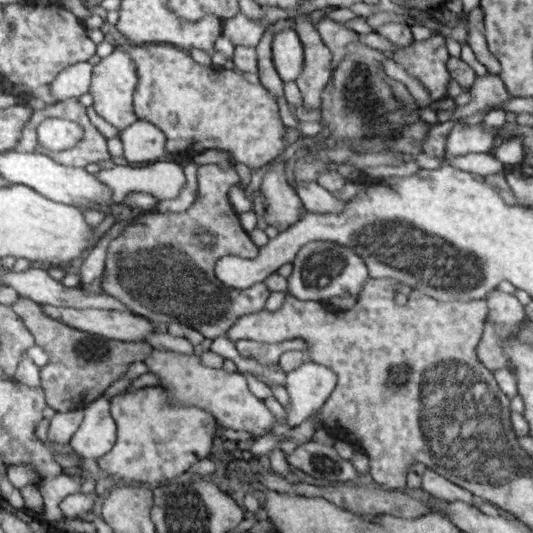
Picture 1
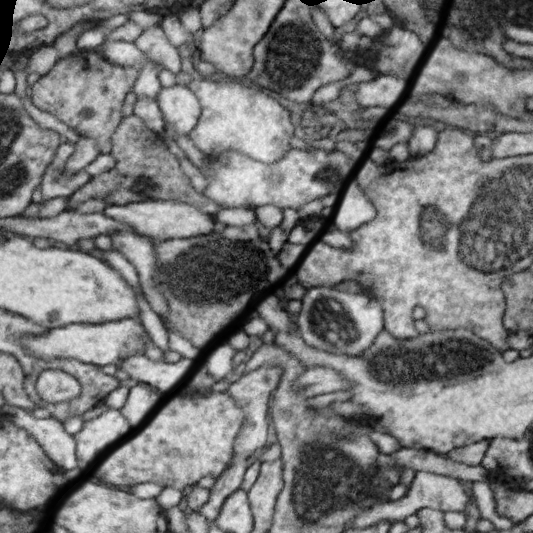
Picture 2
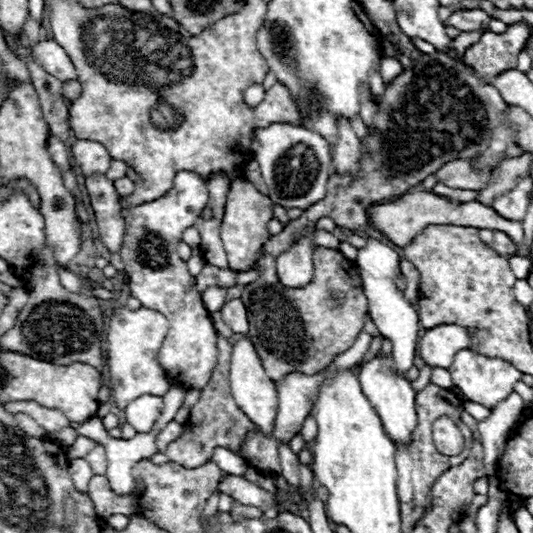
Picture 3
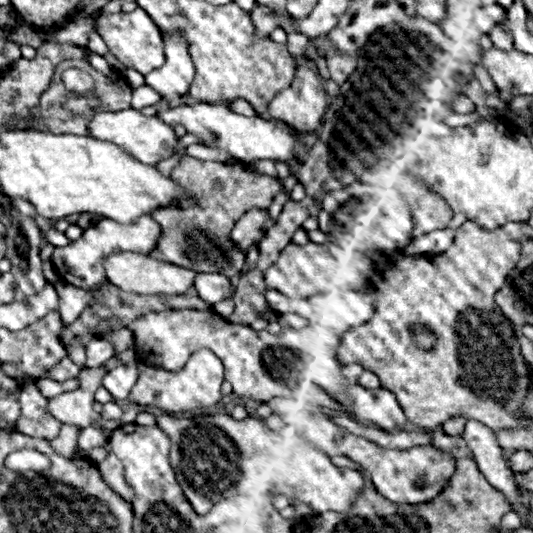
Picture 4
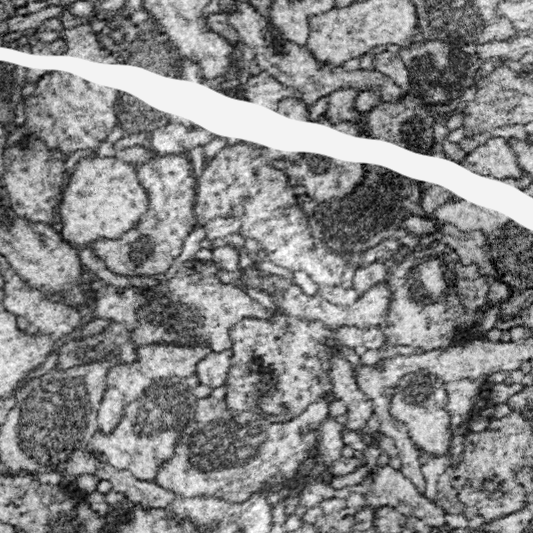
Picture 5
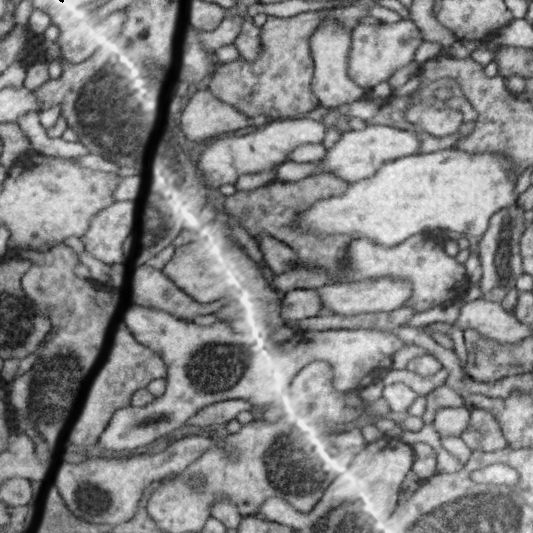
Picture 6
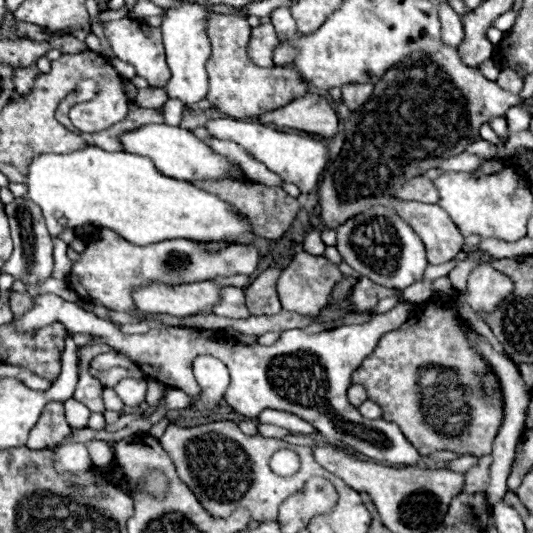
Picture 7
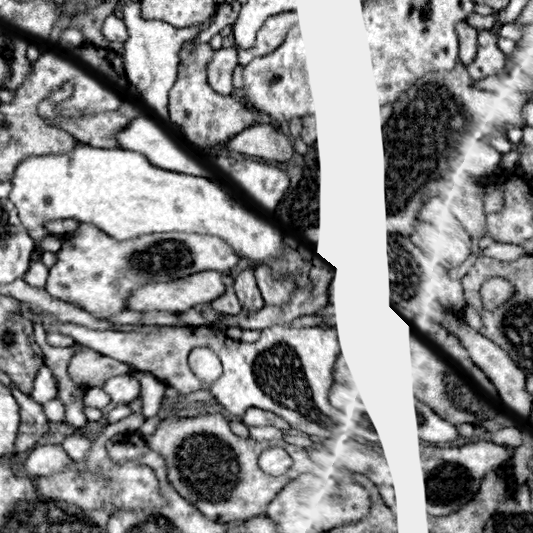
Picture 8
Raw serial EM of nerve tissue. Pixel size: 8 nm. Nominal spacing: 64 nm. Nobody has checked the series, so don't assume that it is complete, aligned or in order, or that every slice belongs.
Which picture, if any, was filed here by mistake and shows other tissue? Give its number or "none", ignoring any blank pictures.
5

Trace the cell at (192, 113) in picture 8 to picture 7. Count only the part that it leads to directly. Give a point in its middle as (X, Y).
(238, 88)

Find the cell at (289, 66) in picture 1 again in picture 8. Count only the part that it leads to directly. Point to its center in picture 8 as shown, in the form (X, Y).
(274, 31)

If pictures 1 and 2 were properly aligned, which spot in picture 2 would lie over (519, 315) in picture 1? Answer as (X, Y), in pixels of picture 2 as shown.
(532, 334)

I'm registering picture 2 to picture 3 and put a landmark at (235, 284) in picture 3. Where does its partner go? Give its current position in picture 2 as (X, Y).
(272, 241)

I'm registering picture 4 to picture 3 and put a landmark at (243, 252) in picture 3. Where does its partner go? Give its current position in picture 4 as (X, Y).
(274, 274)

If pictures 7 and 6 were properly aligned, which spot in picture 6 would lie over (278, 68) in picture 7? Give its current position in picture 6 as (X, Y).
(239, 68)

